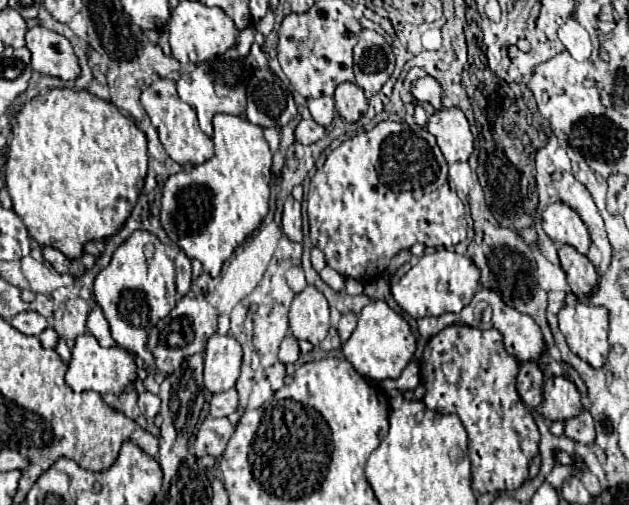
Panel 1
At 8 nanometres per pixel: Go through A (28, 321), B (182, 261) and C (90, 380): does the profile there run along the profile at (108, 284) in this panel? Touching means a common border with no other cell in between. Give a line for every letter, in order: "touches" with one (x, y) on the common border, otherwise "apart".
A: apart
B: touches (174, 277)
C: touches (126, 349)

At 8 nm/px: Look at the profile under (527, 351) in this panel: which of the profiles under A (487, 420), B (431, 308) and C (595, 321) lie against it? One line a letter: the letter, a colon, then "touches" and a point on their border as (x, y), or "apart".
A: touches (503, 343)
B: touches (471, 300)
C: apart

